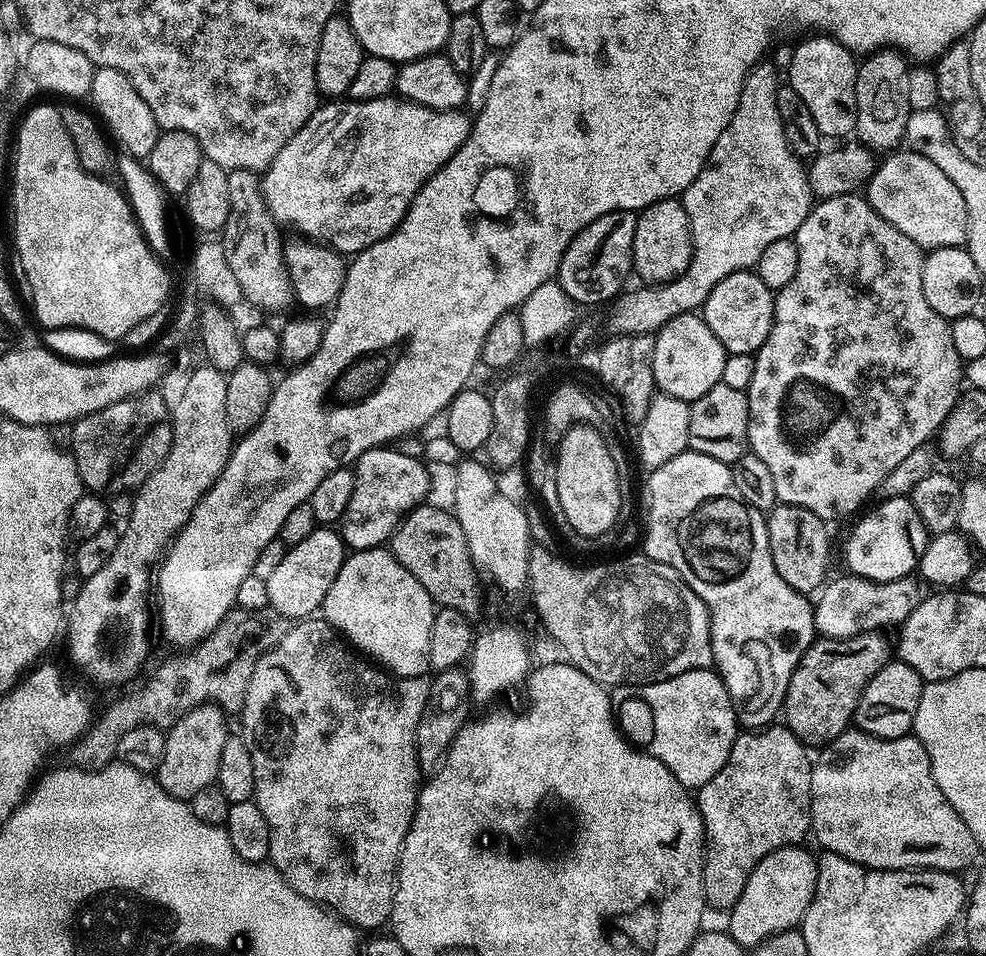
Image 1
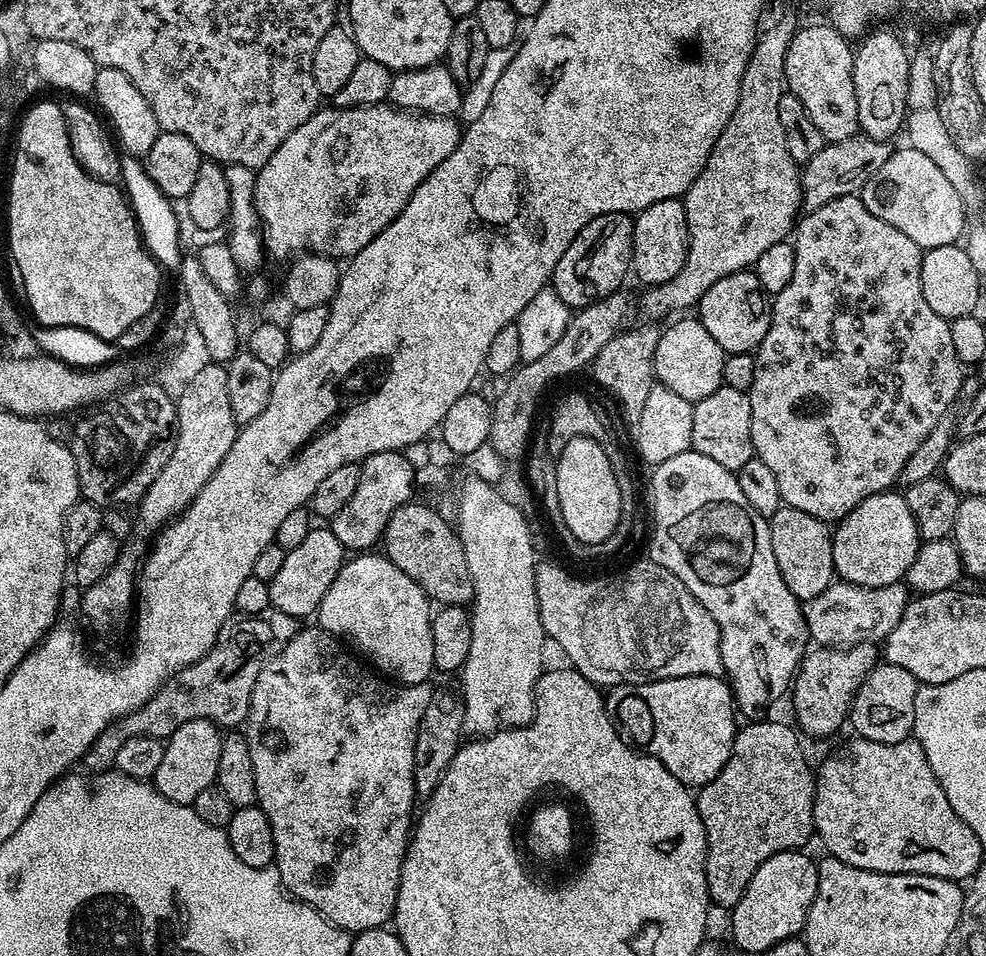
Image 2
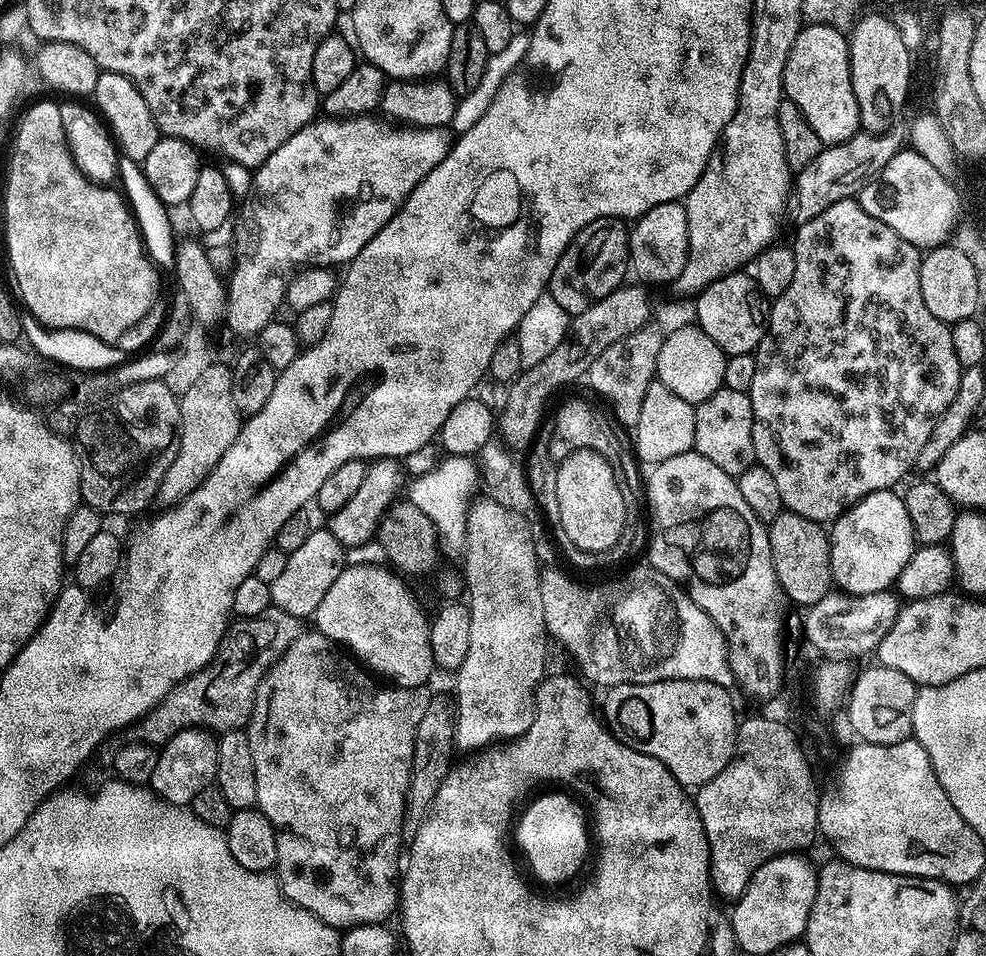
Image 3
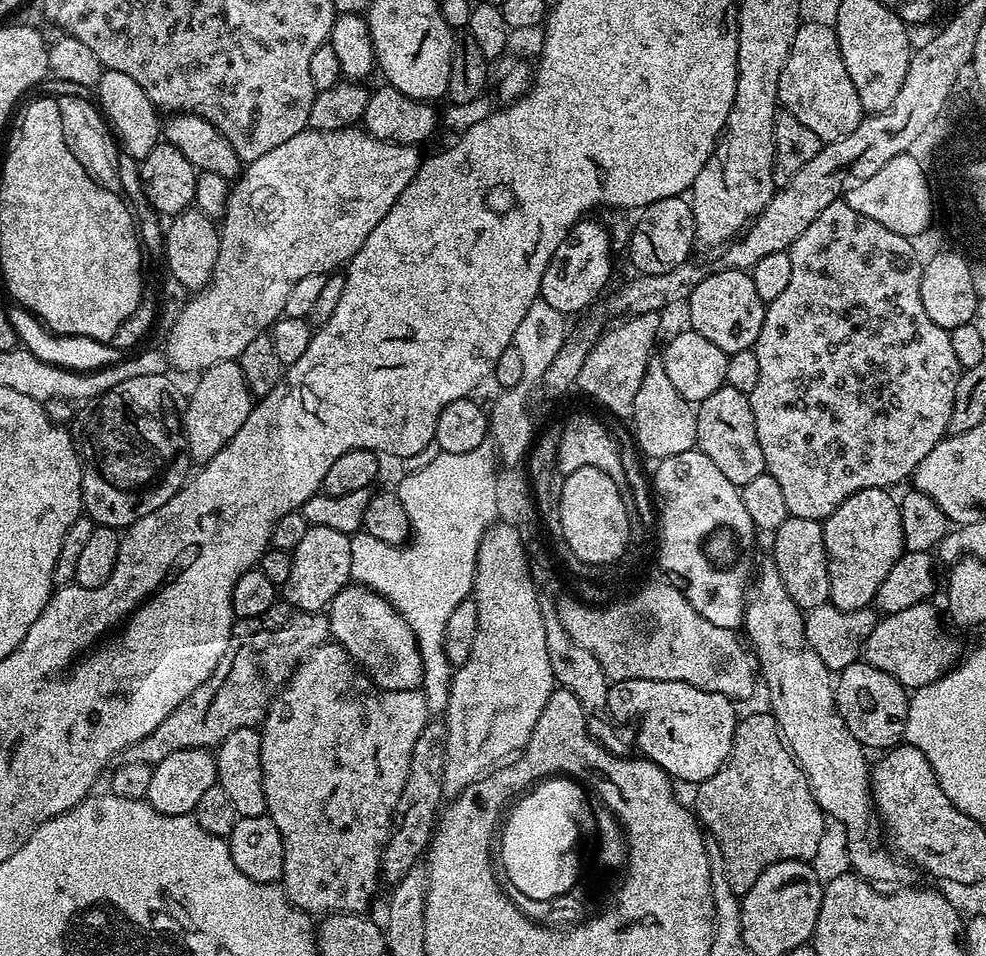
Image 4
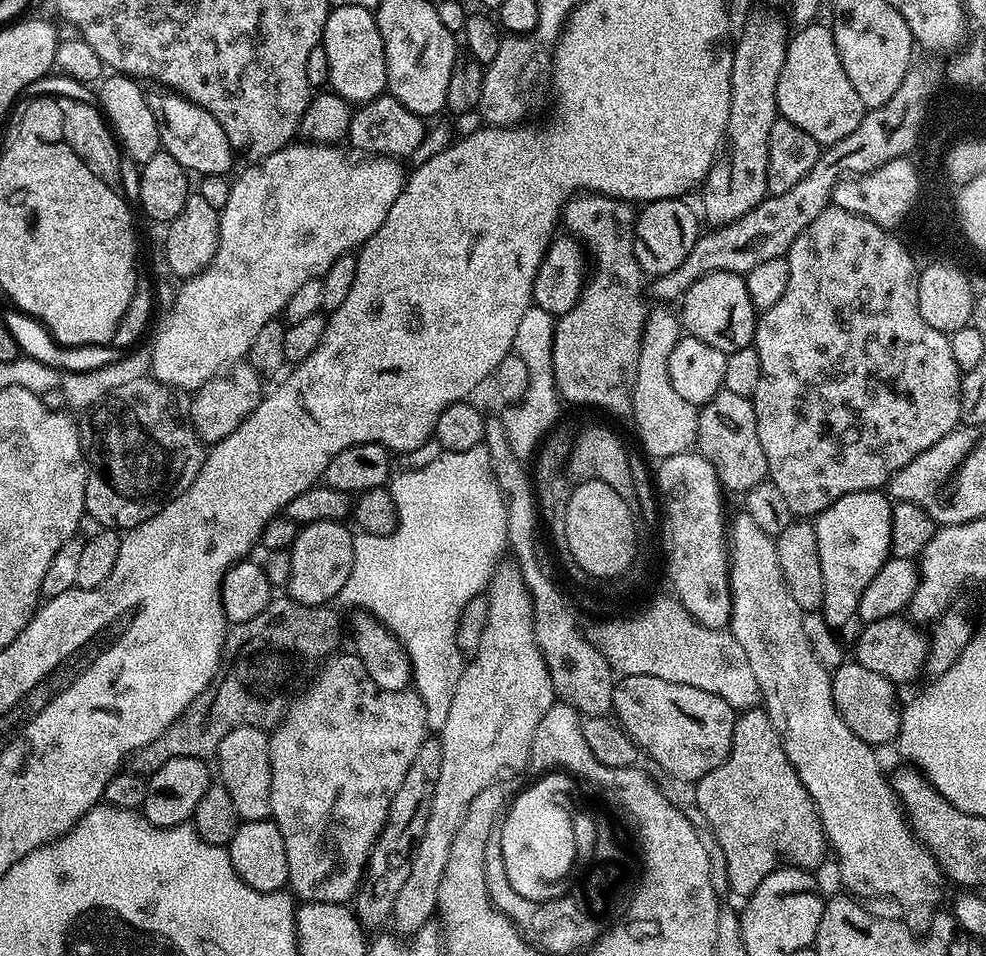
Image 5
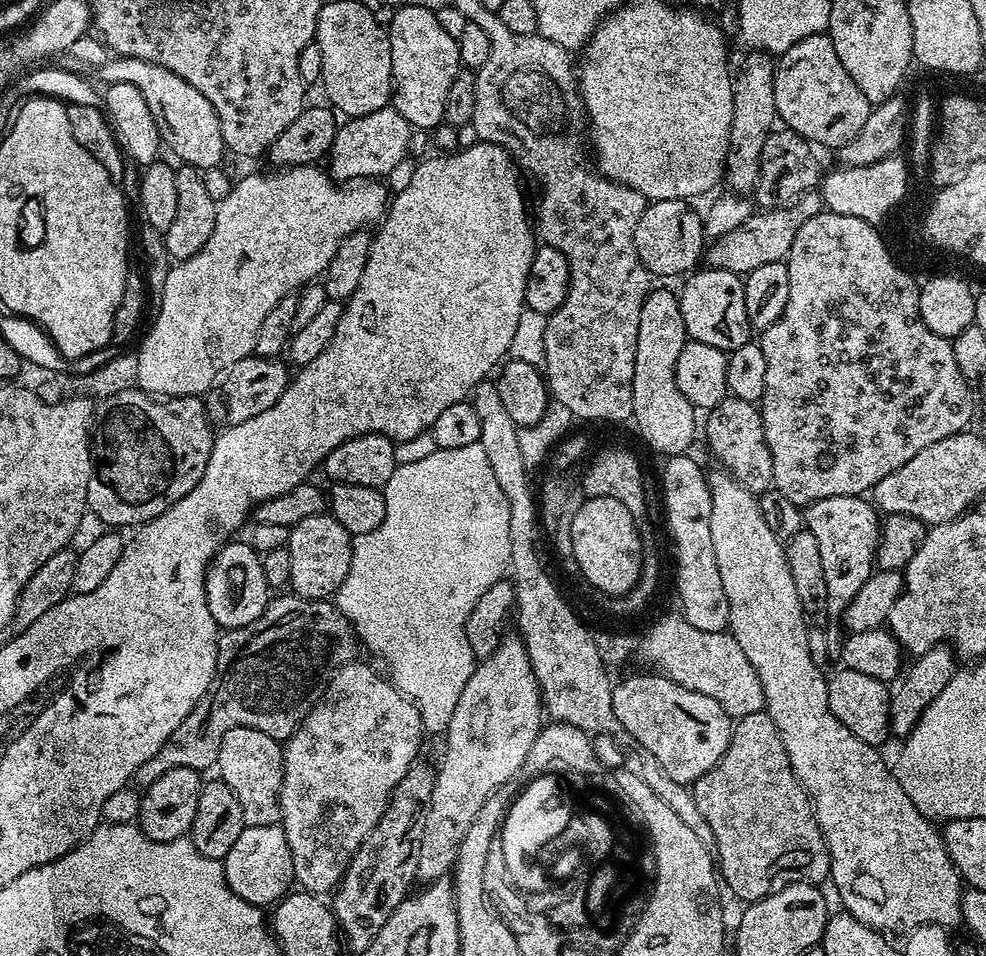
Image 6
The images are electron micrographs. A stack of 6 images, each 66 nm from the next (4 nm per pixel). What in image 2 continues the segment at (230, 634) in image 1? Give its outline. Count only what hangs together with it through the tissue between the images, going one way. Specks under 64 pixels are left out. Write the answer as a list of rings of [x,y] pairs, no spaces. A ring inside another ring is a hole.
[[[275,610],[263,612],[261,616],[237,615],[229,618],[222,626],[216,644],[202,659],[183,668],[173,679],[165,680],[160,689],[138,710],[98,734],[82,758],[83,767],[88,767],[92,774],[109,771],[115,765],[118,750],[126,738],[167,738],[174,734],[174,730],[178,730],[178,726],[191,720],[209,719],[224,730],[243,725],[248,718],[254,682],[262,666],[278,655],[288,645],[288,641],[296,636],[297,631],[297,617]]]

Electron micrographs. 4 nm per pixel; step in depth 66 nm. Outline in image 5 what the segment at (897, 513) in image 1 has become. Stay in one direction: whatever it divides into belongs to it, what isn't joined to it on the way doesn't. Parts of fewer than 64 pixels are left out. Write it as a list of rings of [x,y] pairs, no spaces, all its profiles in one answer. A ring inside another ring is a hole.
[[[883,491],[855,492],[838,498],[814,518],[818,558],[822,562],[822,606],[819,611],[834,630],[857,615],[862,590],[892,556],[893,501]]]

